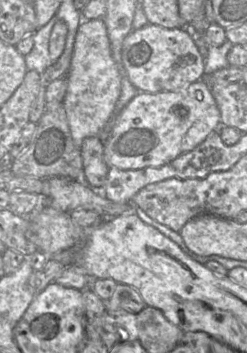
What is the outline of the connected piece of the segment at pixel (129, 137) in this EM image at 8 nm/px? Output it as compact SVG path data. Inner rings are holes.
M205 79L177 90L159 93L137 93L116 118L110 138L104 143L104 161L109 168L136 170L160 167L192 151L212 132L219 129L220 111Z

